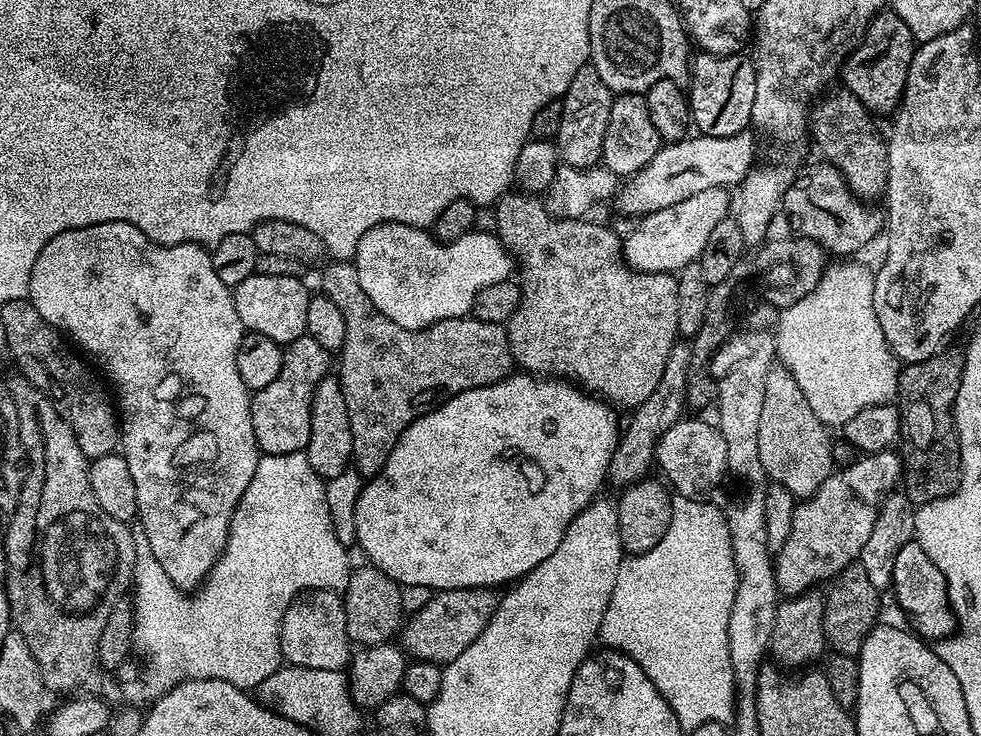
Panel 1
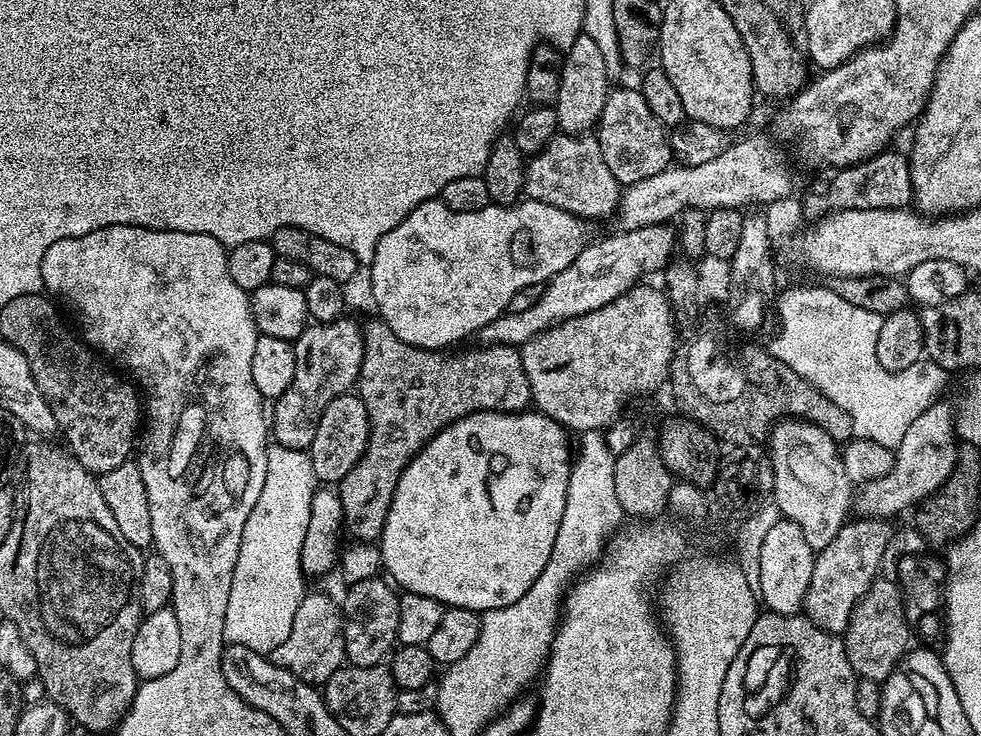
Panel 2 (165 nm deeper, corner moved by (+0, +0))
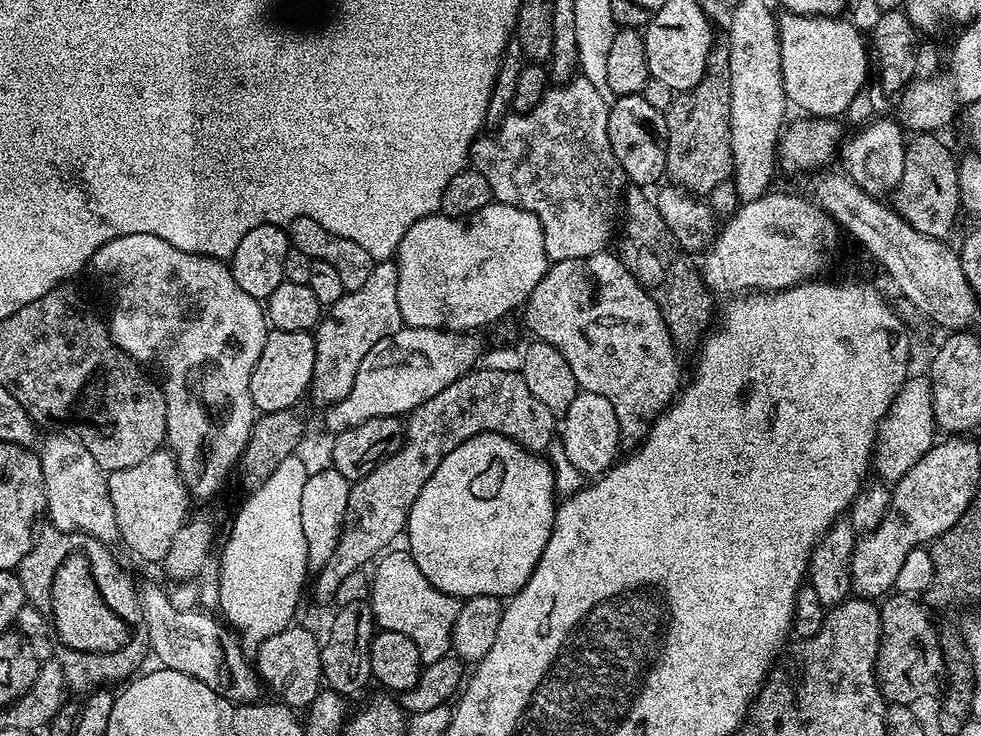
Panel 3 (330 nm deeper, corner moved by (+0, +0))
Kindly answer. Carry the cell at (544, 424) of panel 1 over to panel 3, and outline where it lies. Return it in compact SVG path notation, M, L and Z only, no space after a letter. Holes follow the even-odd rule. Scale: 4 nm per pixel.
M483 432L462 442L462 446L458 446L458 450L450 450L450 454L446 454L446 458L442 458L442 466L438 466L438 470L434 470L434 474L430 474L430 482L426 482L426 486L422 486L422 494L418 494L408 515L406 548L411 552L414 562L418 562L418 570L422 570L422 574L426 574L426 578L430 578L432 585L446 594L457 598L476 595L511 598L522 590L522 586L526 586L526 582L534 574L534 570L542 558L542 550L546 550L546 542L550 542L557 507L556 475L552 473L551 463L543 455L526 451L520 443L511 440L509 436L504 436L501 432Z

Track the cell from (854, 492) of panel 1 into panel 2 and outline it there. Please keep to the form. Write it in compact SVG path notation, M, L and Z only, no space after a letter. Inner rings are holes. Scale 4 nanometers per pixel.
M937 399L928 409L924 410L918 418L914 419L910 428L904 434L902 442L894 450L895 464L893 468L884 477L876 480L861 483L854 492L854 512L860 518L893 518L898 512L904 512L908 507L919 505L928 499L940 489L950 478L950 474L956 465L956 459L962 454L962 448L956 445L958 441L958 416L945 401L946 399Z

